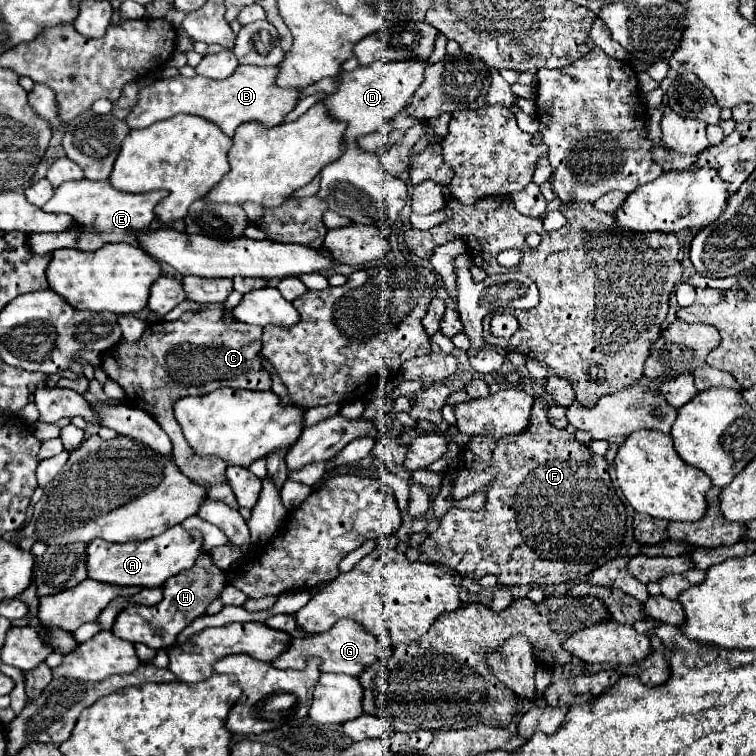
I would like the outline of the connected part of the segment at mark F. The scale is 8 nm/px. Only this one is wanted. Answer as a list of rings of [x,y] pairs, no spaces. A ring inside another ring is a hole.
[[[534,400],[530,426],[522,434],[498,440],[488,436],[470,438],[458,462],[458,478],[452,486],[452,498],[460,500],[484,490],[488,484],[486,506],[482,512],[452,506],[442,516],[440,528],[422,544],[422,554],[426,554],[428,560],[476,580],[494,574],[502,586],[550,586],[584,576],[616,556],[626,532],[626,510],[612,486],[608,462],[602,456],[592,454],[574,438],[574,434],[554,428],[546,420],[546,410],[546,402]]]

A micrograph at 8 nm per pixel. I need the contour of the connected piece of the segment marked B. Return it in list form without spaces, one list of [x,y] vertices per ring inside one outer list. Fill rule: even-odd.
[[[238,66],[236,72],[224,80],[208,80],[202,76],[194,78],[164,78],[142,88],[138,92],[138,102],[132,106],[126,124],[130,130],[146,128],[158,120],[172,118],[176,114],[196,114],[214,122],[226,136],[232,136],[234,130],[244,122],[258,122],[266,128],[272,128],[282,122],[282,118],[296,106],[296,90],[280,90],[274,84],[276,66],[256,68],[256,66]]]

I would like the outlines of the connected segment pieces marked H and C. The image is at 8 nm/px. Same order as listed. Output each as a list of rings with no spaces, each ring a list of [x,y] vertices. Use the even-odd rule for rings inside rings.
[[[202,552],[194,566],[188,570],[182,570],[180,574],[168,578],[168,582],[164,582],[162,586],[162,594],[164,598],[156,604],[156,606],[140,606],[140,604],[130,604],[128,608],[124,608],[114,626],[112,632],[128,642],[142,642],[148,648],[160,650],[160,648],[168,648],[176,642],[178,634],[190,626],[198,616],[206,614],[208,604],[218,596],[220,588],[226,586],[226,576],[224,570],[220,570],[214,562],[212,556]]]
[[[206,304],[206,312],[186,312],[182,318],[176,322],[154,322],[148,324],[144,334],[140,336],[138,342],[118,342],[114,348],[108,352],[102,352],[102,368],[108,374],[110,380],[118,382],[126,390],[126,404],[142,408],[150,412],[156,422],[162,426],[162,430],[170,436],[172,448],[174,448],[174,462],[186,474],[186,478],[196,480],[196,484],[208,484],[208,494],[216,500],[222,500],[234,508],[238,508],[238,502],[230,490],[228,484],[224,484],[224,470],[226,464],[220,462],[220,458],[200,458],[192,454],[192,448],[186,444],[180,424],[174,418],[174,402],[178,402],[184,396],[204,396],[210,394],[218,388],[232,386],[232,388],[246,388],[246,390],[270,390],[272,380],[268,378],[268,372],[262,368],[260,362],[260,348],[262,348],[263,328],[255,325],[249,325],[243,322],[234,322],[232,326],[224,326],[222,322],[222,304]]]

